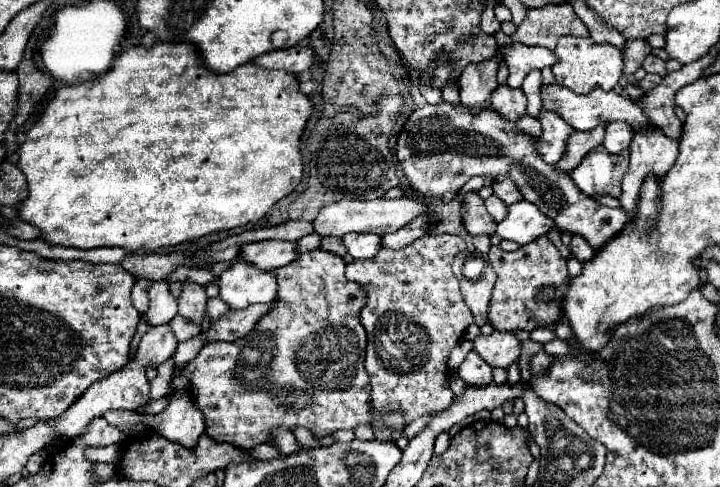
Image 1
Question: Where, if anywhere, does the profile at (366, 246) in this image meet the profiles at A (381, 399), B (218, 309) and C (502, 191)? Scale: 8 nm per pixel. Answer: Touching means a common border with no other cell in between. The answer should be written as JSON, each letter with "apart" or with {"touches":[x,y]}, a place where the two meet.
{"A":{"touches":[368,257]},"B":"apart","C":"apart"}

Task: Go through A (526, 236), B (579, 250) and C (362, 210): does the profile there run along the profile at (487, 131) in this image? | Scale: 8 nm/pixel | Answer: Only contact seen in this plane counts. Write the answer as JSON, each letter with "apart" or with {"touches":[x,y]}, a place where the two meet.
{"A":{"touches":[540,211]},"B":{"touches":[585,239]},"C":{"touches":[417,199]}}

